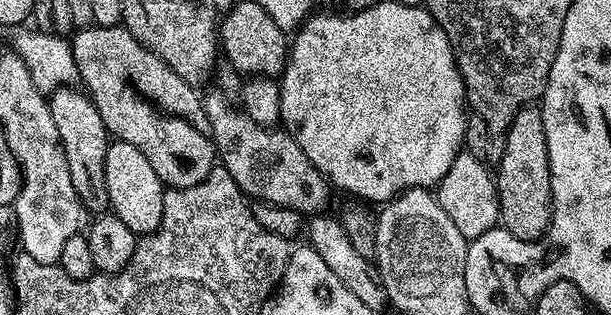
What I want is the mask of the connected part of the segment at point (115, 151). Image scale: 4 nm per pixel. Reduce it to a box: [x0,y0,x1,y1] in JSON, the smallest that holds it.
[104,139,166,236]

